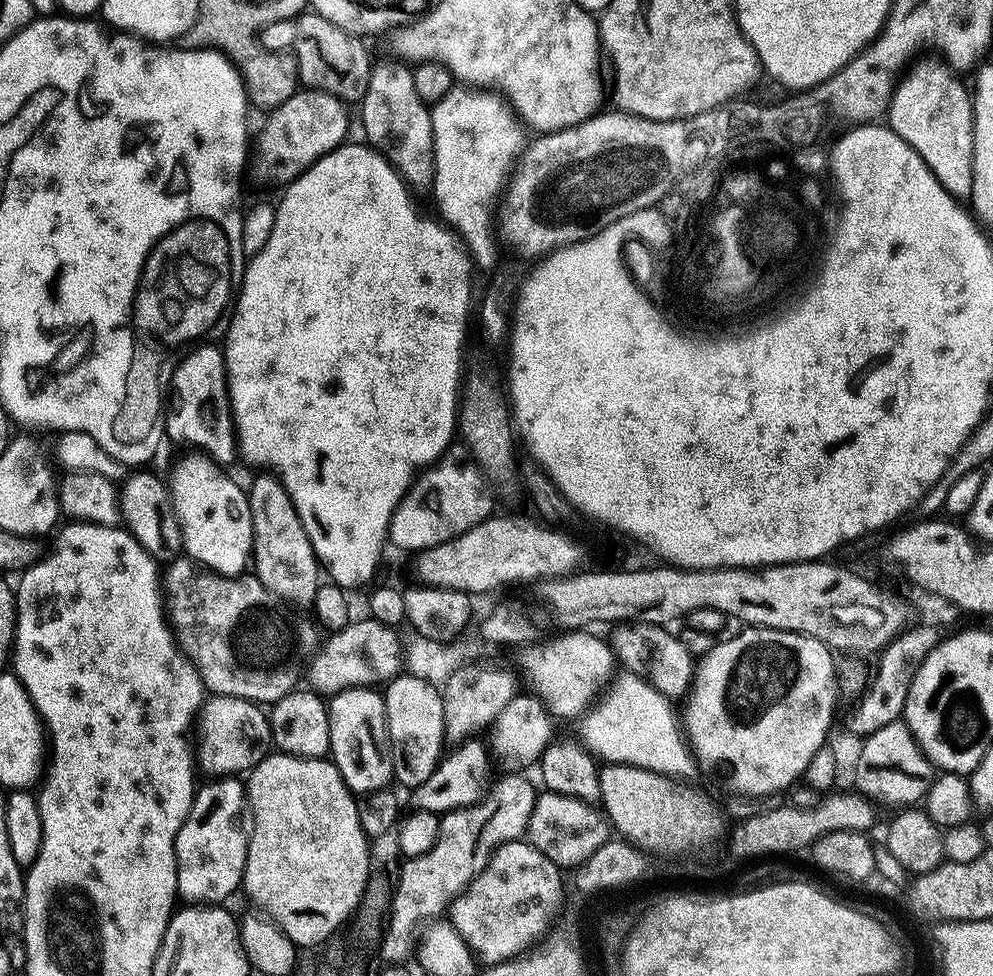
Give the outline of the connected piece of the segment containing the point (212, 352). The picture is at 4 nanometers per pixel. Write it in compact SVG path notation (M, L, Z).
M200 342L195 345L193 352L188 352L180 360L176 373L172 376L172 388L176 391L176 409L171 409L166 420L166 432L176 440L186 440L192 446L204 449L216 462L228 466L232 459L237 459L238 445L236 429L232 423L232 404L228 401L228 375L224 369L224 353L219 347Z

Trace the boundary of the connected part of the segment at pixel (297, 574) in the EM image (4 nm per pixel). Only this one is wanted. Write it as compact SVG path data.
M260 474L253 482L252 488L247 489L247 493L248 505L252 511L250 560L254 565L254 575L277 601L285 605L315 605L316 591L322 583L322 568L317 561L314 546L298 518L298 510L294 510L290 494L286 494L279 479L272 474Z

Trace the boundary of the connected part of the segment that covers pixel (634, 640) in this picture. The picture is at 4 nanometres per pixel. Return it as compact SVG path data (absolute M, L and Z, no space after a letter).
M620 622L613 628L616 629L610 635L610 647L621 669L642 677L647 684L669 698L678 693L681 695L691 685L694 657L679 635L675 636L668 632L672 630L659 624L643 622Z

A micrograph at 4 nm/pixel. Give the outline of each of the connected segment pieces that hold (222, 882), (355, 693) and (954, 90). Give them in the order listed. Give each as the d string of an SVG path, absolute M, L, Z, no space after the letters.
M216 778L211 782L195 789L192 805L188 811L186 822L176 835L176 891L179 899L191 902L196 906L216 906L241 887L244 879L244 867L246 866L246 854L248 853L248 837L245 829L240 829L236 821L236 815L246 804L246 788L236 778Z
M347 688L327 701L330 722L330 759L342 774L346 786L353 794L377 792L393 783L392 739L388 733L388 719L384 709L384 697L379 691L367 688Z
M943 63L922 64L915 68L897 83L886 113L887 123L920 155L934 178L942 182L955 200L967 201L974 186L974 134L969 89L964 89L960 81L963 79Z

